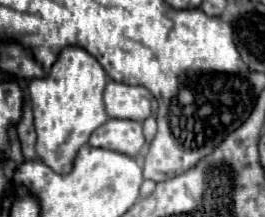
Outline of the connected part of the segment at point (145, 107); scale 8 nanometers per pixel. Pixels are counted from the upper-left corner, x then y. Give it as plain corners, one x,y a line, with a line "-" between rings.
109,82
105,88
105,108
109,118
129,118
143,122
151,114
151,92
143,86

